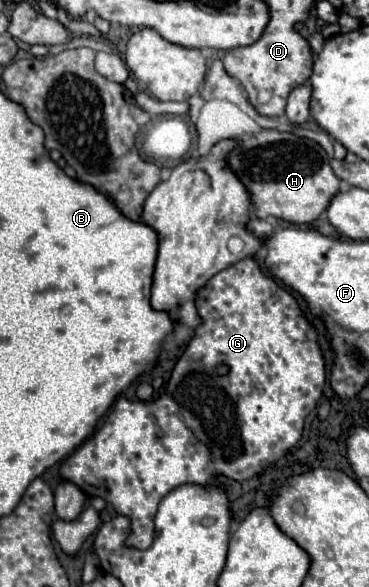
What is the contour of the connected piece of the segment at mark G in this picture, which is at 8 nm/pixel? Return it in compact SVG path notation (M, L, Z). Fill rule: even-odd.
M244 258L240 262L236 262L234 266L218 272L208 284L206 288L202 288L198 292L198 312L202 316L202 324L194 330L194 338L190 340L188 348L184 350L184 354L180 356L180 360L176 362L174 370L172 370L172 376L164 388L164 394L158 396L158 400L152 400L152 402L132 402L124 396L120 396L112 410L108 412L104 424L72 454L64 460L64 464L60 466L60 476L68 482L74 482L86 496L90 492L90 496L98 496L98 498L104 498L106 502L110 502L114 506L114 510L120 514L120 516L126 516L130 520L130 536L126 538L126 546L128 548L150 548L152 544L152 536L154 536L154 516L156 516L156 508L160 504L160 500L172 492L174 488L182 486L182 484L200 484L200 486L206 486L206 474L210 476L218 476L218 474L224 474L226 478L232 478L232 480L244 480L244 478L252 478L256 476L258 472L262 472L264 468L268 468L270 464L274 464L276 460L280 460L284 456L286 450L290 450L302 436L302 428L304 428L304 420L306 416L316 408L320 396L322 396L322 388L324 388L324 382L326 382L326 368L324 368L324 358L322 358L322 352L320 352L320 346L316 342L316 332L314 328L310 326L310 322L306 320L306 316L300 312L296 300L284 290L280 288L270 276L264 276L262 270L258 268L258 264L252 260L252 258ZM220 364L226 364L228 366L228 372L226 374L218 374L216 368Z

